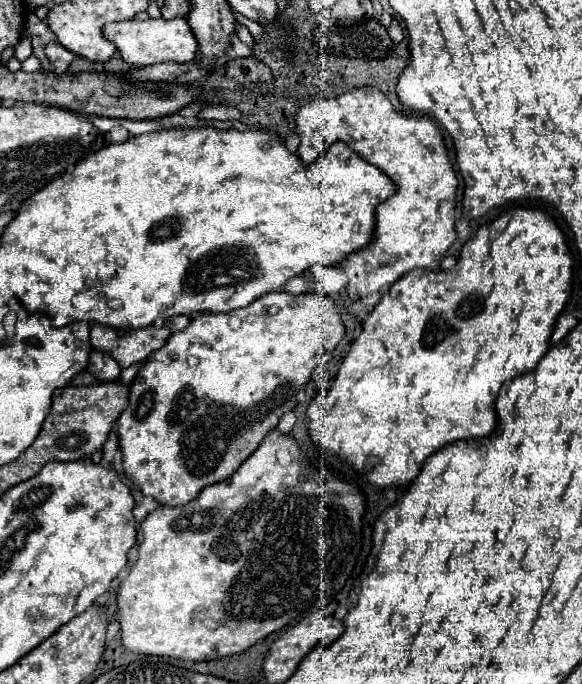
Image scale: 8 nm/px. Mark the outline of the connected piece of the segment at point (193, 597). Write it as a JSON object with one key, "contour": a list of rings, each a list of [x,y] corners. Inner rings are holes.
{"contour":[[[272,430],[258,446],[258,450],[228,480],[224,480],[224,484],[212,484],[212,488],[204,488],[204,492],[200,492],[200,496],[192,504],[186,504],[184,508],[160,506],[158,510],[148,514],[146,520],[142,522],[144,540],[138,544],[140,556],[134,562],[134,566],[130,566],[130,574],[122,580],[118,592],[118,612],[120,612],[118,620],[122,626],[124,646],[138,654],[156,654],[156,656],[170,656],[182,660],[224,658],[224,656],[240,654],[246,648],[260,642],[262,638],[266,638],[268,634],[284,628],[286,624],[296,620],[312,602],[316,602],[326,590],[330,604],[334,596],[344,588],[360,556],[366,498],[358,486],[346,482],[334,470],[326,470],[326,474],[328,474],[326,482],[320,480],[318,470],[314,468],[314,464],[310,464],[308,454],[300,450],[300,444],[296,442],[296,438],[292,438],[292,434],[280,434],[278,430]]]}

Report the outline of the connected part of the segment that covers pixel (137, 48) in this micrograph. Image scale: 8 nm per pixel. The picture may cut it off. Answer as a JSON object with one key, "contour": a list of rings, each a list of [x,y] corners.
{"contour":[[[150,18],[144,22],[140,20],[112,22],[102,28],[102,36],[118,48],[124,62],[134,66],[150,66],[156,62],[190,62],[196,58],[196,48],[198,48],[198,42],[186,18],[172,18],[172,20]]]}

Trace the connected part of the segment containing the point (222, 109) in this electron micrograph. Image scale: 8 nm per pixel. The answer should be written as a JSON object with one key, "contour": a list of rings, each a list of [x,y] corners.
{"contour":[[[204,106],[198,114],[202,120],[240,120],[240,110],[230,106]]]}

